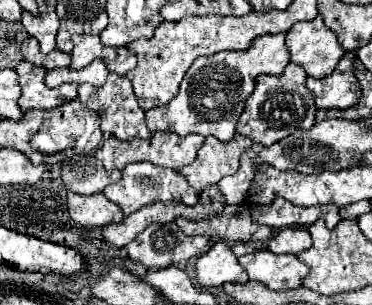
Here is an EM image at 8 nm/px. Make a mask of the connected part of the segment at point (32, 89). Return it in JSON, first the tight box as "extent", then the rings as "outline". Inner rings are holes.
{"extent":[16,61,78,111],"outline":[[[22,61],[16,67],[16,73],[20,77],[20,87],[22,95],[18,99],[22,111],[32,111],[32,109],[52,109],[62,103],[68,103],[78,97],[78,85],[76,83],[66,83],[62,87],[50,89],[44,83],[46,69],[36,67],[28,61]]]}

